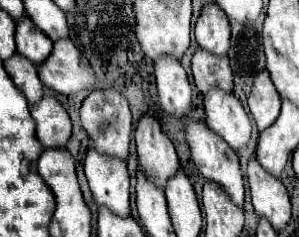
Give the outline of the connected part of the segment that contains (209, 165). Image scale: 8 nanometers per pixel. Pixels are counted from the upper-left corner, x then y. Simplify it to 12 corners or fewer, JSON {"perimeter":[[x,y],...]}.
{"perimeter":[[186,120],[196,168],[244,206],[236,152],[204,126]]}

